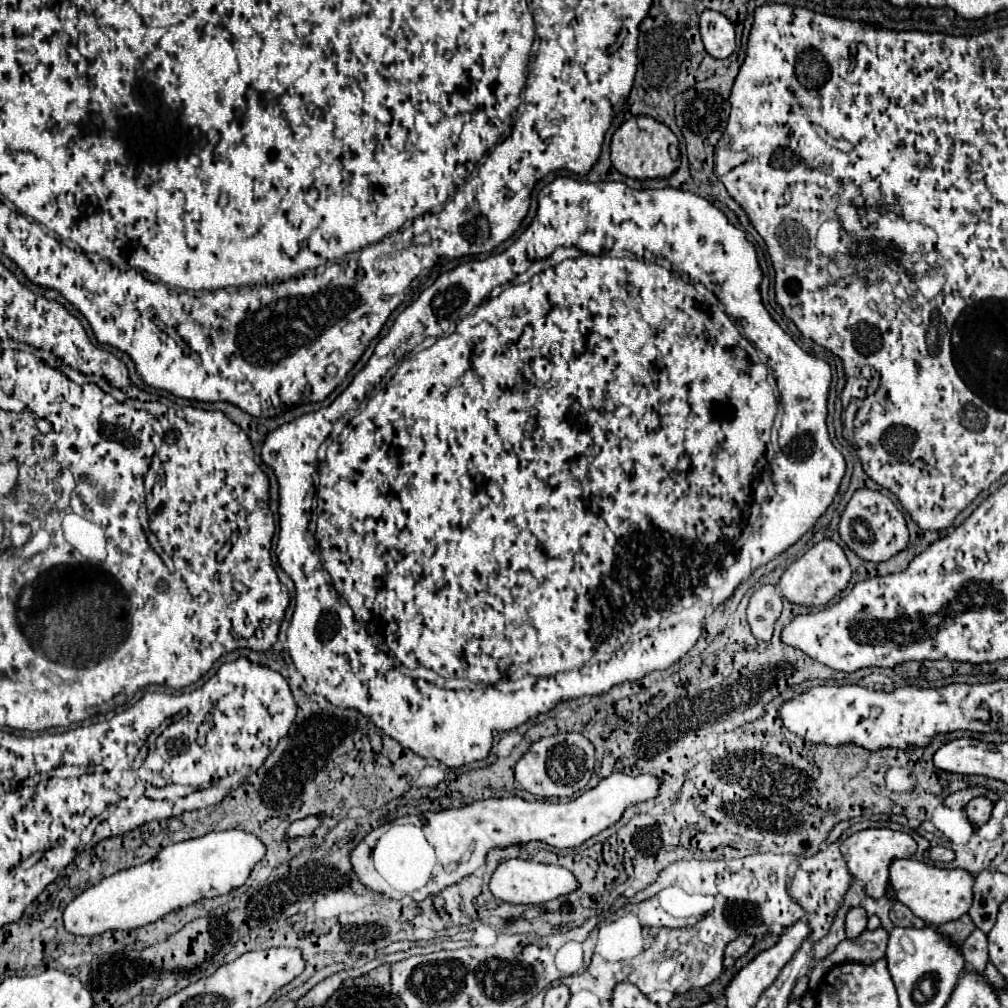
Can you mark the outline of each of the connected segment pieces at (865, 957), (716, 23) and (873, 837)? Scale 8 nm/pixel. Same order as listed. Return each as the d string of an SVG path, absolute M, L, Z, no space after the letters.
M880 926L876 930L864 930L856 940L848 940L848 938L842 940L832 954L828 954L822 962L818 962L810 970L808 990L814 992L822 980L824 972L828 972L828 968L832 968L836 964L844 964L844 960L860 960L864 964L870 964L870 962L884 958L886 944L888 944L888 932L884 926Z
M704 10L700 14L700 36L706 52L714 58L728 58L734 50L734 26L720 12Z
M868 828L860 830L852 836L848 836L842 846L842 856L848 864L850 874L864 884L864 892L870 898L882 898L886 896L888 888L888 864L894 858L912 858L916 854L916 842L910 834L900 832L900 830L890 830L890 828Z

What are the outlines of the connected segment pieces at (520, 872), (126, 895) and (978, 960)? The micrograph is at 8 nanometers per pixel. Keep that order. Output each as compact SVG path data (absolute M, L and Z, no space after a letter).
M510 858L510 860L498 862L488 888L496 898L500 898L508 904L534 906L534 904L542 904L542 902L554 900L558 896L564 896L564 894L576 890L576 878L572 876L572 872L568 872L562 866L540 864L540 862L522 860L522 858Z
M242 830L210 832L194 840L170 844L150 862L102 878L78 894L64 910L64 928L76 936L96 936L108 930L146 926L176 908L200 898L216 898L242 886L264 852L260 840Z
M976 928L960 948L964 952L966 962L972 964L976 972L984 972L984 968L988 964L988 938L986 938L986 934Z

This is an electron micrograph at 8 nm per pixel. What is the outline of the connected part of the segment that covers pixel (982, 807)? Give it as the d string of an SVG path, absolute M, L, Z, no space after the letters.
M986 796L972 798L966 806L966 812L968 812L968 818L974 826L982 826L992 816L992 802Z

